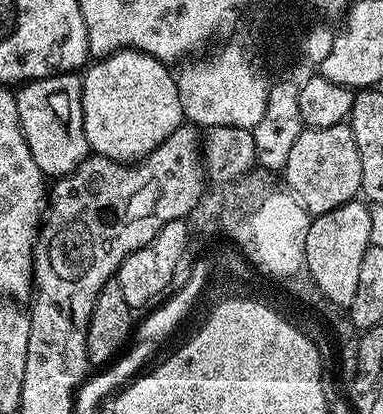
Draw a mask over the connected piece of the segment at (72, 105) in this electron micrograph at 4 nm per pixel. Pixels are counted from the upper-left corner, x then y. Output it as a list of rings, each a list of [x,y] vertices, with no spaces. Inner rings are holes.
[[[56,74],[50,78],[40,78],[24,83],[16,91],[19,128],[35,156],[35,164],[50,179],[56,180],[75,173],[79,164],[90,157],[87,132],[83,132],[83,88],[82,75]]]

